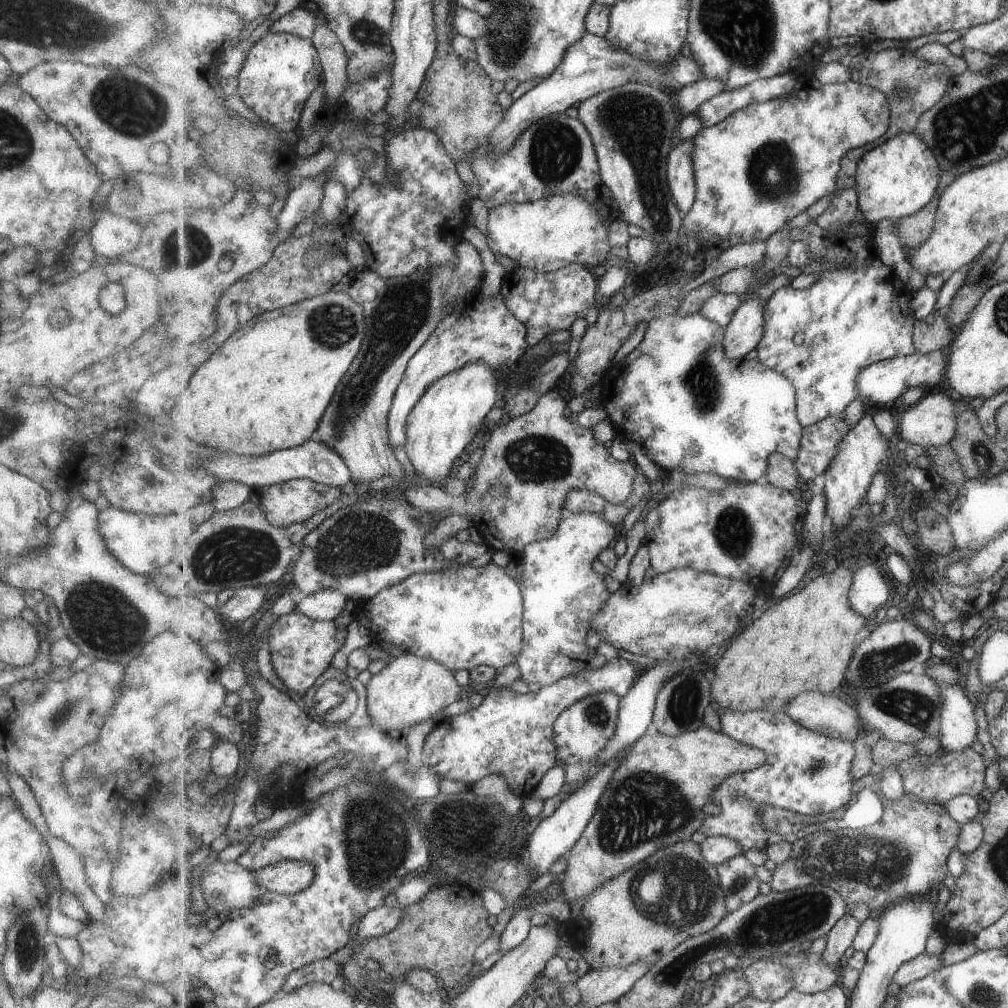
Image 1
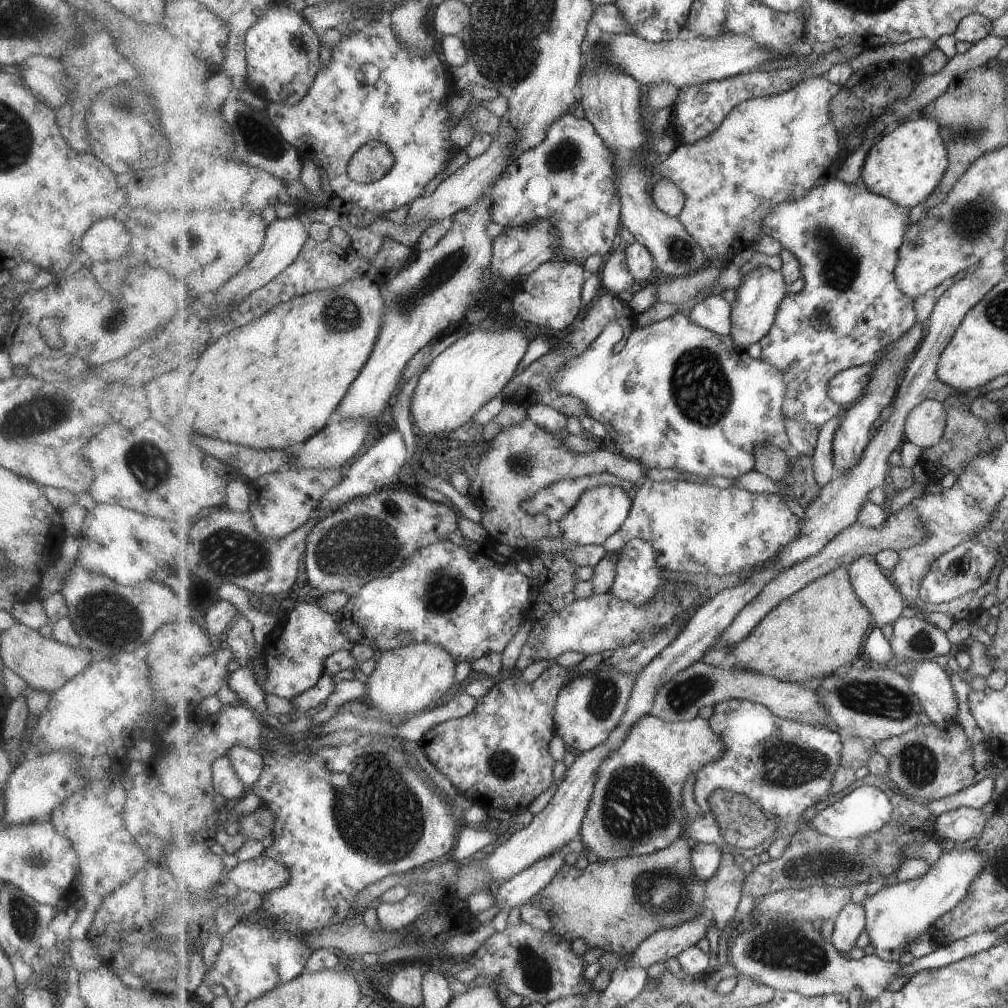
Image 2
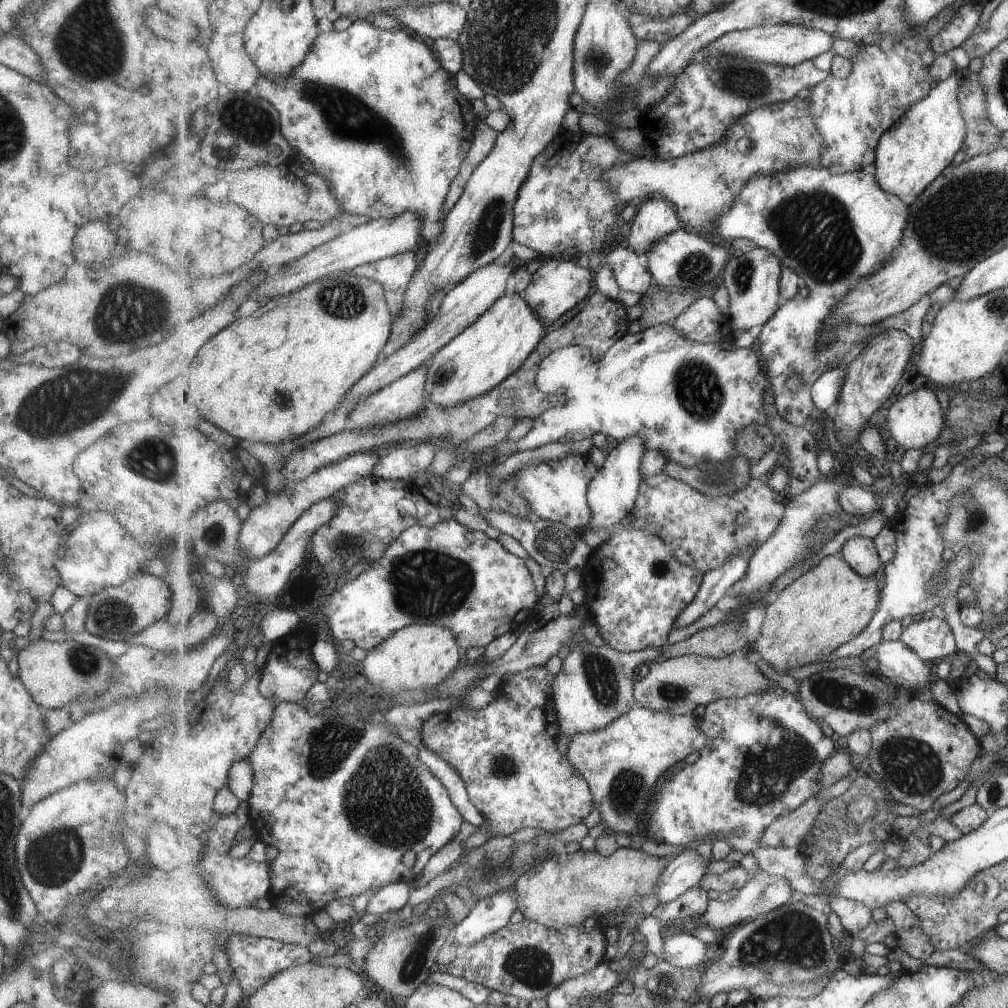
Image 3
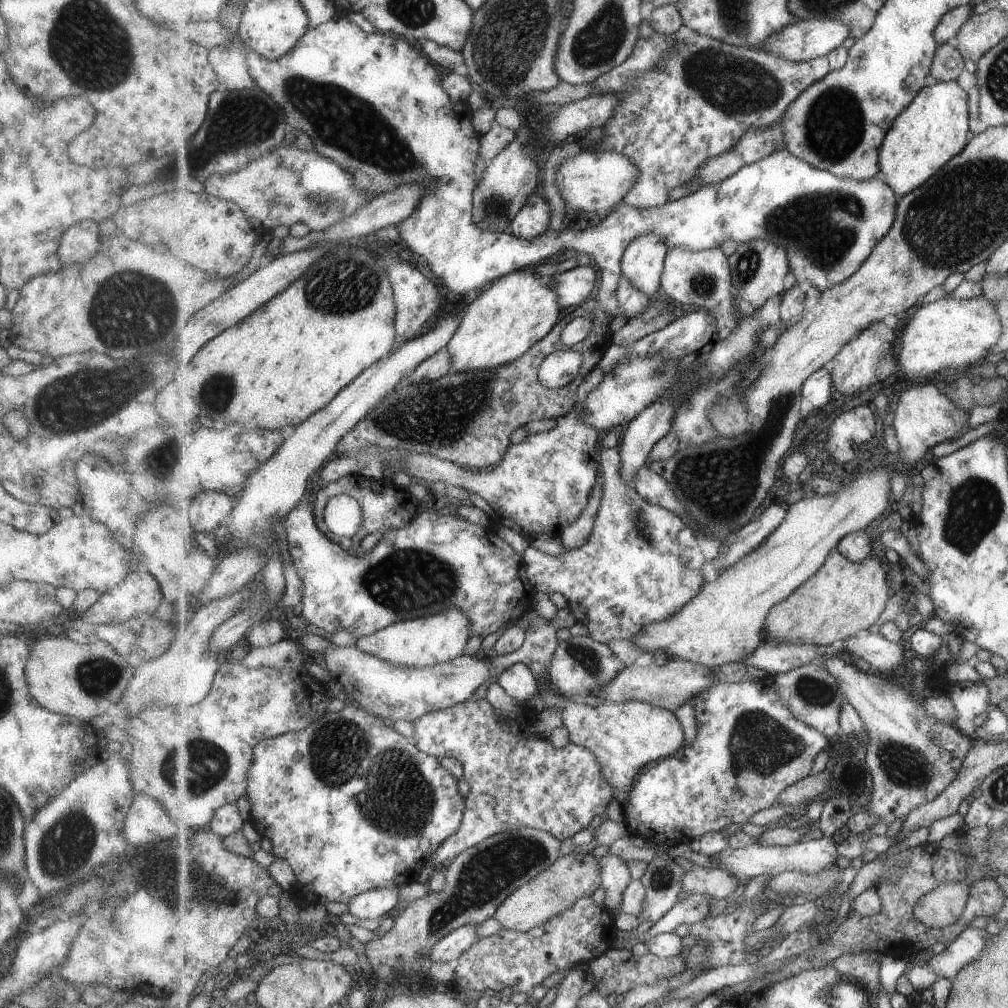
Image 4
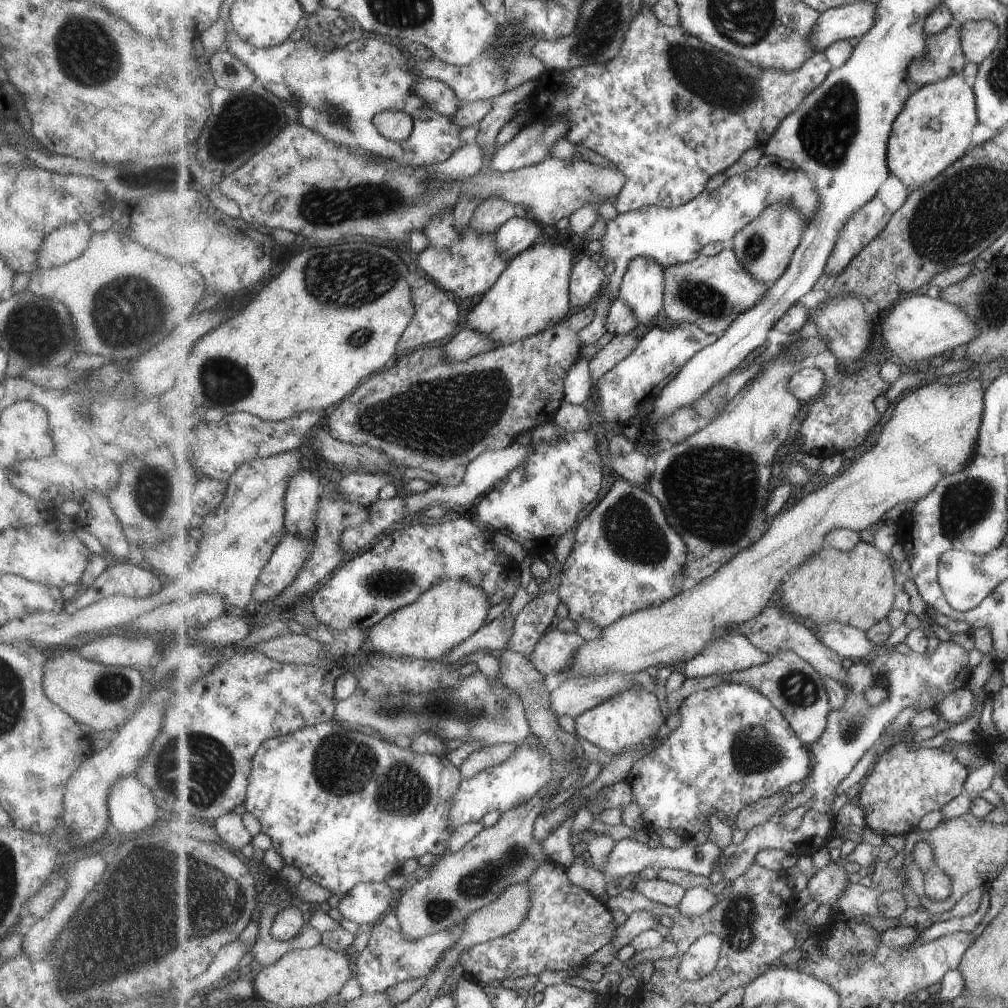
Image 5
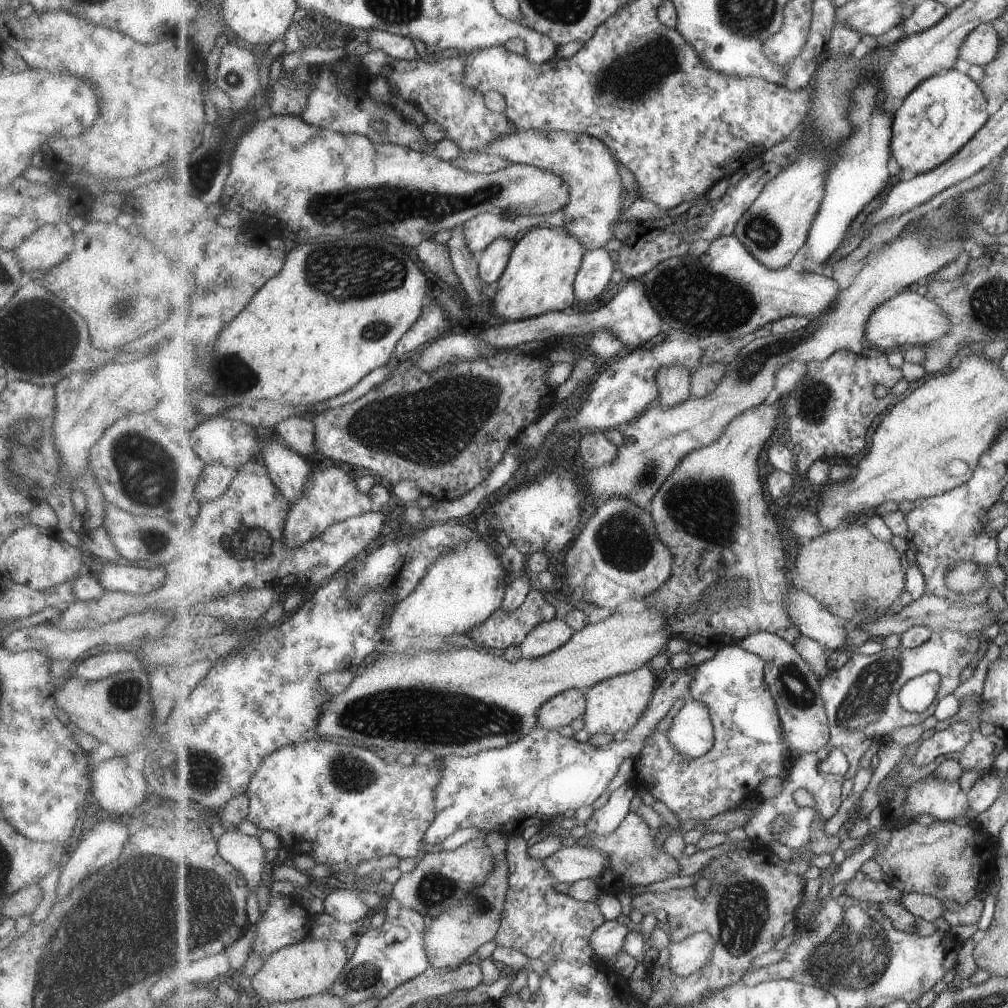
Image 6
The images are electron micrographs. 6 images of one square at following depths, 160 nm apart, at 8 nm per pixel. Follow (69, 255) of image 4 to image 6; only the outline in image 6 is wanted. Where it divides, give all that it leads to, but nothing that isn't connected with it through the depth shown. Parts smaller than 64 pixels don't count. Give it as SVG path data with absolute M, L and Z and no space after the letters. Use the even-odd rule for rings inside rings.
M68 223L46 224L37 228L26 236L11 252L17 262L21 262L21 272L24 274L39 270L47 272L52 266L64 260L71 252L73 246L74 232L69 228Z

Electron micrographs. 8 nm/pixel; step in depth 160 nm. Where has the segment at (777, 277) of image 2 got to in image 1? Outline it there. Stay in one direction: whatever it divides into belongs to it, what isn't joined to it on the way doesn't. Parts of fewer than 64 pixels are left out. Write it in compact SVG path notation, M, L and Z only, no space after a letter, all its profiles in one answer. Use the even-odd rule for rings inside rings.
M759 299L745 302L736 310L735 316L726 329L724 346L726 358L740 360L753 355L765 332L763 307L765 303Z

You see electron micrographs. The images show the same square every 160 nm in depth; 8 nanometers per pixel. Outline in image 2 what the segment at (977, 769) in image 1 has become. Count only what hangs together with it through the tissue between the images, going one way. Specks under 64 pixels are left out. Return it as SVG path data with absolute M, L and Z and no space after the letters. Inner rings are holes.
M932 721L928 725L919 724L915 726L915 730L887 740L879 740L874 745L887 760L887 779L911 799L921 802L943 799L976 784L973 746L959 722L951 724L947 730L941 730Z

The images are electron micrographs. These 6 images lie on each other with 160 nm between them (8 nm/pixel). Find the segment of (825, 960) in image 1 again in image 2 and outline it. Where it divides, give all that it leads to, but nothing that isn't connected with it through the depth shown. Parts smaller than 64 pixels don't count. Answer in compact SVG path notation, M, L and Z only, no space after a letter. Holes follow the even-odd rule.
M849 902L834 919L834 931L830 940L836 950L847 954L868 927L869 919L863 906Z

